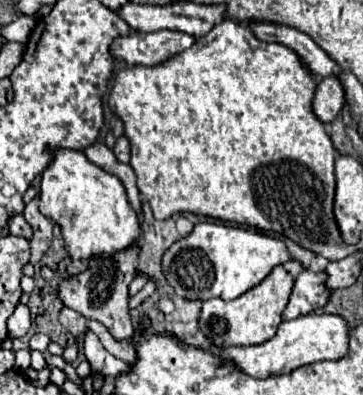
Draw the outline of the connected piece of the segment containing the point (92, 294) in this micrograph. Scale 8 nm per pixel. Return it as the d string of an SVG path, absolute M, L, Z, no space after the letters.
M133 244L129 246L129 250L121 250L121 254L113 254L113 258L91 258L91 264L85 272L79 272L79 276L61 280L57 296L67 308L77 310L89 320L103 322L115 338L129 340L135 334L135 328L129 316L129 298L131 298L129 284L137 274L139 252L141 252L141 246Z

